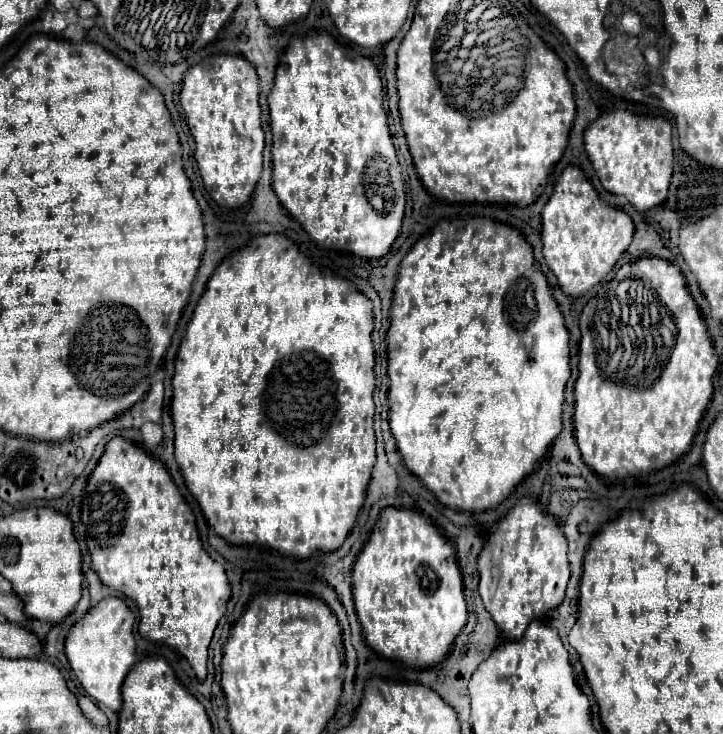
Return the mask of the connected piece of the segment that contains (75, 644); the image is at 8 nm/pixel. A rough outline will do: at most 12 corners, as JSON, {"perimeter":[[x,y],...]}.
{"perimeter":[[105,598],[69,630],[85,692],[115,712],[135,664],[135,616]]}

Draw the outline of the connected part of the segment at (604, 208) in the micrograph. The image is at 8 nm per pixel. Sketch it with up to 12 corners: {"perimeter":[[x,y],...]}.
{"perimeter":[[567,166],[541,214],[567,296],[617,264],[633,220]]}

